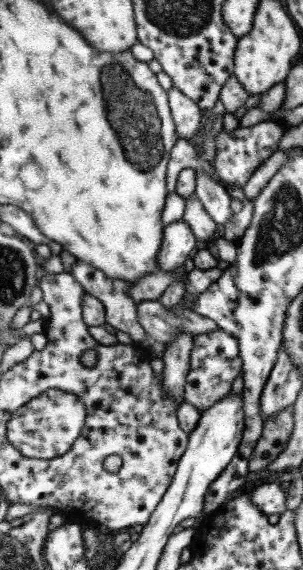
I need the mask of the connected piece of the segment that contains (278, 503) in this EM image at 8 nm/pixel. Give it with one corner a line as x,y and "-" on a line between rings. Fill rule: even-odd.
265,481
249,487
249,500
266,517
272,514
281,515
282,512
286,512
285,496
284,485
275,481

